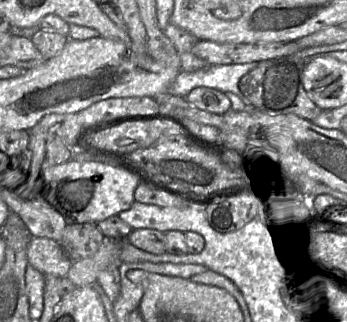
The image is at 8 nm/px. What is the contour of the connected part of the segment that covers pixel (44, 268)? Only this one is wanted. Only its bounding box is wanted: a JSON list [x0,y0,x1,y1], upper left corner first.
[27,237,72,277]

